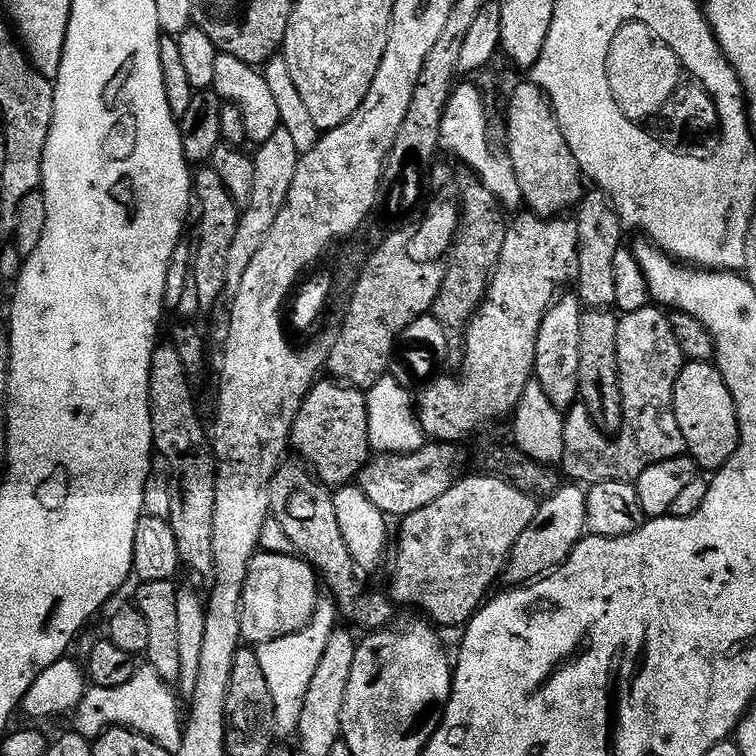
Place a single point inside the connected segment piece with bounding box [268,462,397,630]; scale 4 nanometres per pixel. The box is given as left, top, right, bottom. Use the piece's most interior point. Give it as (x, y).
(297, 501)

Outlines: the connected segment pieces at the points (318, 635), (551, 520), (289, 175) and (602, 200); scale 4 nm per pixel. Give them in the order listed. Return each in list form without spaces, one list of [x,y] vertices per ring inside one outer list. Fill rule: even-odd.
[[[321,602],[316,606],[312,620],[302,630],[290,634],[286,638],[278,638],[274,642],[259,645],[258,653],[262,671],[266,674],[266,682],[270,686],[270,694],[275,704],[275,720],[277,733],[282,737],[291,737],[301,718],[302,705],[306,698],[310,678],[314,678],[314,670],[318,670],[318,662],[326,650],[326,642],[330,634],[338,627],[338,612],[331,603]]]
[[[568,482],[556,489],[547,498],[539,501],[534,522],[518,534],[518,542],[514,542],[512,556],[504,567],[503,583],[508,586],[523,586],[533,583],[549,572],[556,571],[568,561],[570,554],[579,546],[586,535],[587,491],[575,483]]]
[[[282,127],[276,129],[272,137],[262,142],[255,151],[254,194],[248,199],[248,203],[243,205],[238,234],[234,234],[234,243],[228,255],[228,288],[232,290],[240,285],[242,274],[246,274],[246,266],[254,262],[254,254],[258,254],[262,242],[266,242],[270,226],[278,222],[278,214],[282,214],[282,206],[286,206],[290,186],[294,186],[294,174],[298,174],[298,162],[302,155],[292,135]]]
[[[592,190],[592,193],[589,191],[579,203],[574,219],[578,226],[578,242],[580,243],[578,274],[574,281],[575,295],[580,297],[580,303],[585,309],[611,309],[616,302],[614,298],[614,254],[618,254],[618,250],[622,247],[620,216],[612,207],[607,194]]]

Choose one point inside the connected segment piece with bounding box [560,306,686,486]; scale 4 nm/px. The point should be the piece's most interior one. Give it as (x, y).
(649, 359)

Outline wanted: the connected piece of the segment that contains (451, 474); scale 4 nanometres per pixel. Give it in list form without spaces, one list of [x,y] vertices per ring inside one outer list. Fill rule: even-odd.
[[[426,442],[413,452],[377,455],[360,471],[358,487],[386,517],[409,516],[414,510],[422,510],[422,506],[430,506],[430,502],[442,498],[461,479],[460,450],[455,444]]]

